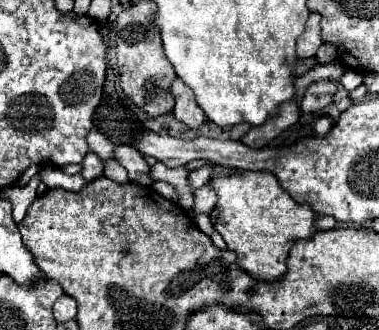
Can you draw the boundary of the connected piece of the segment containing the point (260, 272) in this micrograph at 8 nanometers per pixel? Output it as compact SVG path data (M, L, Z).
M243 171L209 181L217 191L219 219L215 221L217 231L227 243L227 249L237 253L239 267L255 279L275 283L287 271L285 261L299 239L309 239L317 233L315 213L309 205L297 203L287 191L281 189L275 175L269 171Z

